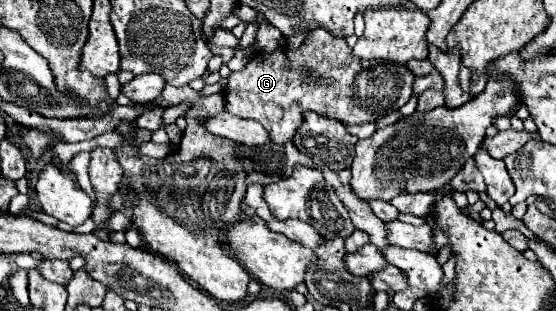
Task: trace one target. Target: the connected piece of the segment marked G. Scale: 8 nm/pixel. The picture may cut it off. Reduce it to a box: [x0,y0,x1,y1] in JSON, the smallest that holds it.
[225,28,415,144]

